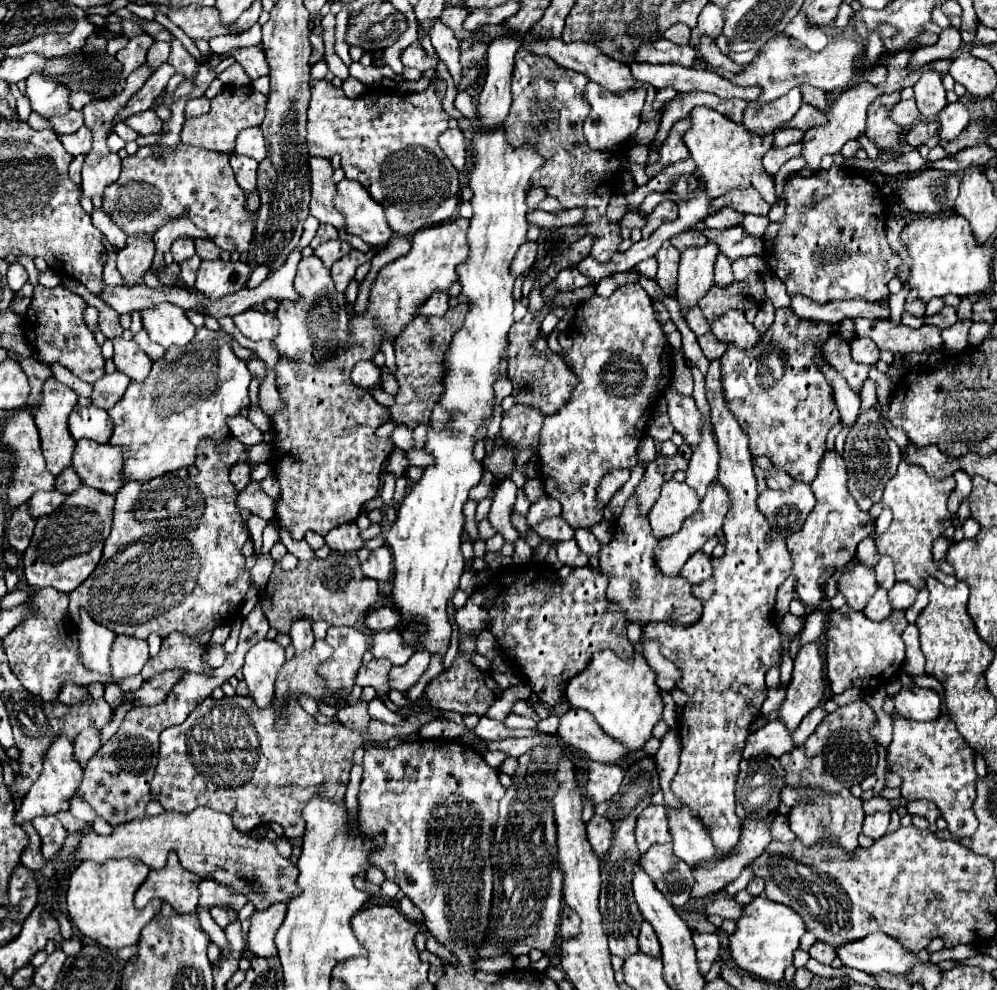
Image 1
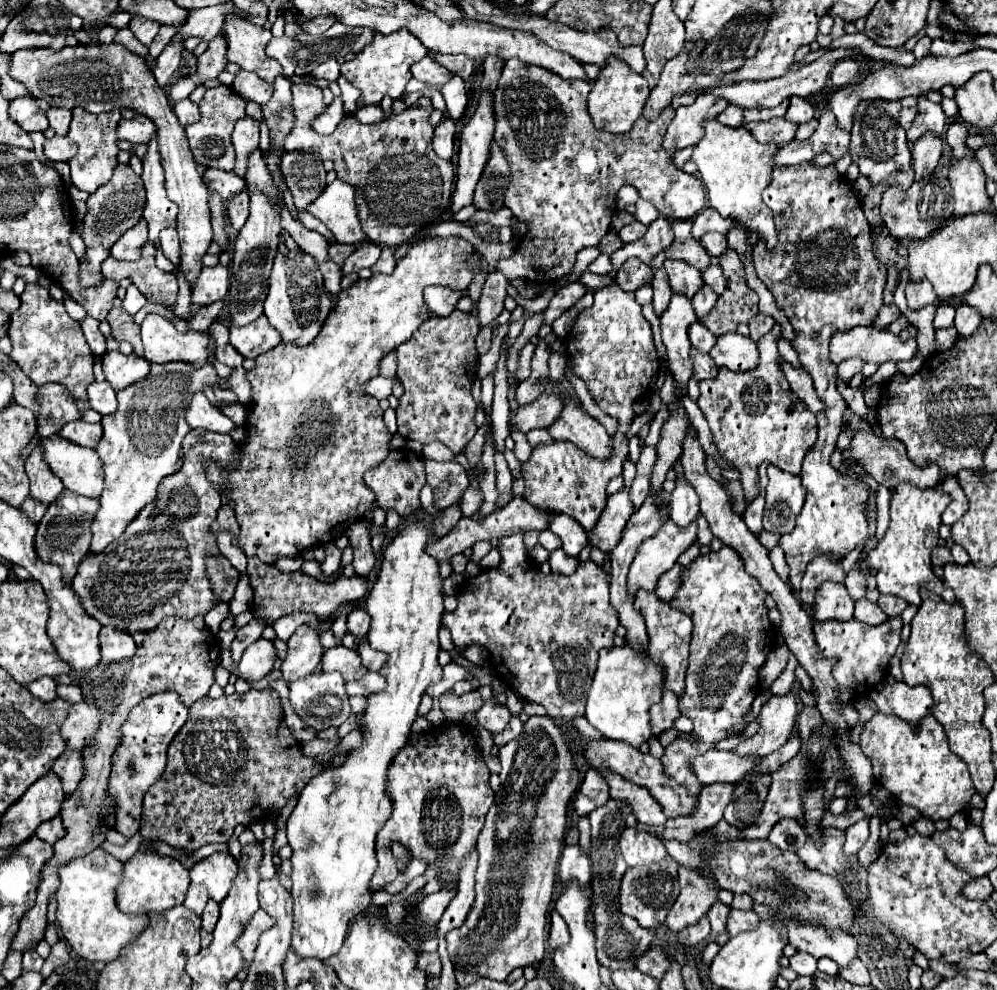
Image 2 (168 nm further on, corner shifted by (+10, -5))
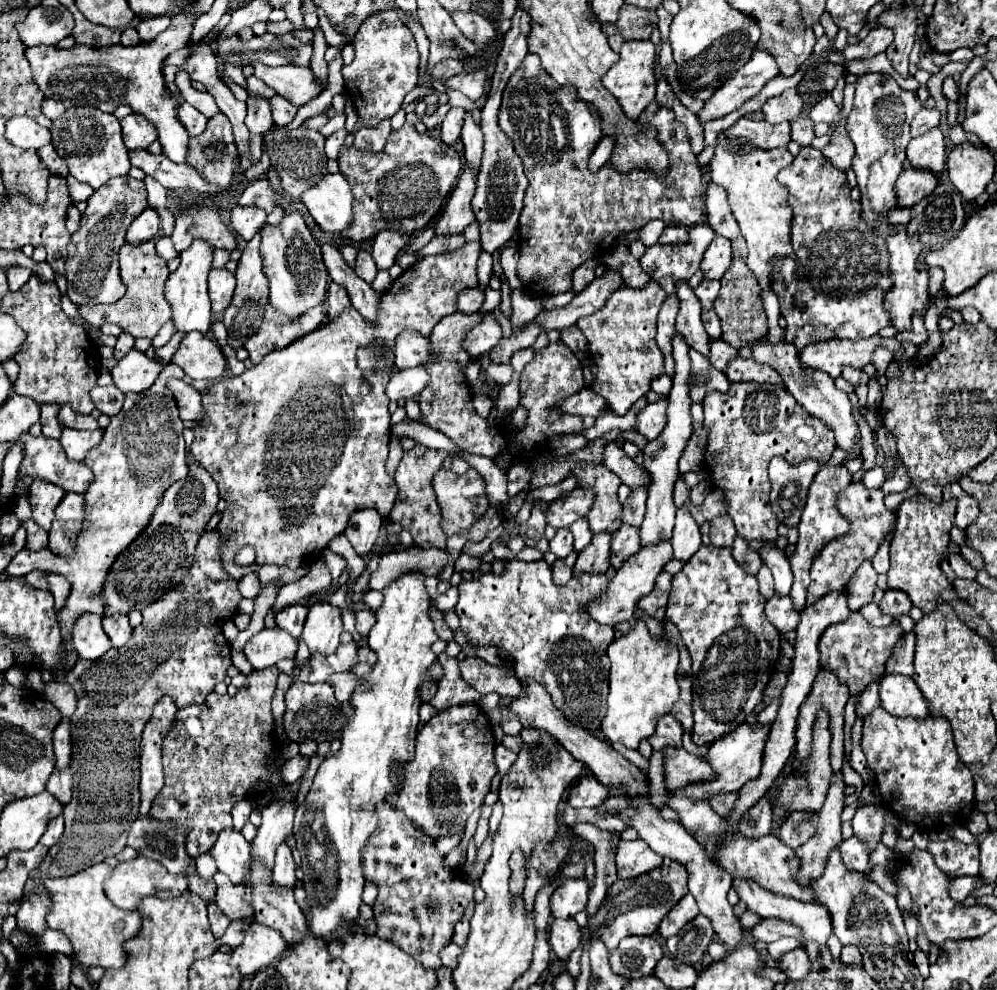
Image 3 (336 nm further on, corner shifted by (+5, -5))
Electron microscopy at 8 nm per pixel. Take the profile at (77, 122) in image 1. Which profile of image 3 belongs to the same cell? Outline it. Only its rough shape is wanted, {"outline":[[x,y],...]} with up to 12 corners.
{"outline":[[55,100],[43,102],[43,114],[51,120],[63,116],[65,106]]}

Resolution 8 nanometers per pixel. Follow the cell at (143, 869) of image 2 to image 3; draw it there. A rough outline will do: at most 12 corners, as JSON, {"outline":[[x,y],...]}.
{"outline":[[143,856],[115,866],[107,898],[133,912],[149,892],[171,900],[187,876],[171,876]]}

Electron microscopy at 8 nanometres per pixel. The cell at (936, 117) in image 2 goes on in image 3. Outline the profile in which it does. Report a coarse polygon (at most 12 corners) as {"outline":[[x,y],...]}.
{"outline":[[941,126],[907,144],[911,166],[941,174],[945,138]]}

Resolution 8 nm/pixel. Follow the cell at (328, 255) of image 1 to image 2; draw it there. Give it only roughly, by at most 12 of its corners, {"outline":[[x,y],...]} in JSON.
{"outline":[[334,262],[320,264],[324,288],[330,296],[340,294],[342,270]]}

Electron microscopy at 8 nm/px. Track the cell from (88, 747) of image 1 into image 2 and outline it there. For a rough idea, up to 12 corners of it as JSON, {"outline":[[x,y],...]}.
{"outline":[[64,752],[52,766],[64,794],[82,778],[80,752]]}

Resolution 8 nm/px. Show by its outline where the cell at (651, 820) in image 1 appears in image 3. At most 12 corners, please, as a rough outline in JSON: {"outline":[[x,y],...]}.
{"outline":[[621,840],[617,876],[635,878],[663,858],[643,840]]}

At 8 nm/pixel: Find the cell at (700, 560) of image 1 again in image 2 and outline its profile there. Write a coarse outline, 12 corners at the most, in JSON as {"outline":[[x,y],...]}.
{"outline":[[676,564],[660,576],[654,594],[670,602],[680,584],[682,566]]}

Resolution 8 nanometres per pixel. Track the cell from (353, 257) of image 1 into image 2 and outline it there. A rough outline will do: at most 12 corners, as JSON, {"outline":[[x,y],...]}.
{"outline":[[372,242],[358,246],[346,258],[342,272],[350,274],[380,258],[382,248]]}

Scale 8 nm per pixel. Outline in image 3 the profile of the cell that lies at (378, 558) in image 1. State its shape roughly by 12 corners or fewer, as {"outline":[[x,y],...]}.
{"outline":[[375,510],[351,516],[345,536],[359,556],[371,552],[383,518]]}

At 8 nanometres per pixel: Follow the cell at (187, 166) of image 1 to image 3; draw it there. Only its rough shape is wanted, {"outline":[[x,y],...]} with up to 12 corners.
{"outline":[[143,180],[95,190],[71,236],[67,296],[123,298],[119,248],[147,208]]}

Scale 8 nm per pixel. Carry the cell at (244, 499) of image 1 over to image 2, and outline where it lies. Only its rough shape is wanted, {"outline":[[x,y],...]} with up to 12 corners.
{"outline":[[228,531],[217,534],[217,543],[240,574],[246,572],[246,556],[232,543]]}

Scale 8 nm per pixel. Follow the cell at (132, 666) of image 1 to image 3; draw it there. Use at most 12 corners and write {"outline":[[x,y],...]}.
{"outline":[[125,614],[103,618],[113,648],[129,642],[133,628]]}

